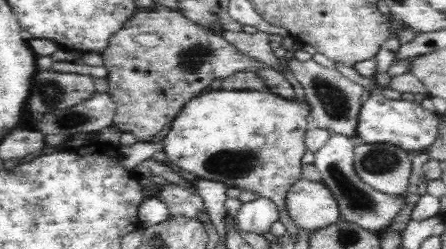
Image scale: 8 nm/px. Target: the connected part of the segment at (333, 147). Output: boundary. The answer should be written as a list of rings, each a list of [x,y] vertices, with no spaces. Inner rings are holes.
[[[329,132],[324,145],[314,152],[314,163],[320,174],[322,182],[330,188],[336,196],[340,206],[340,219],[356,222],[364,229],[378,233],[390,226],[392,219],[404,205],[404,198],[394,195],[384,195],[370,189],[360,182],[352,170],[352,156],[356,141],[341,133]]]

